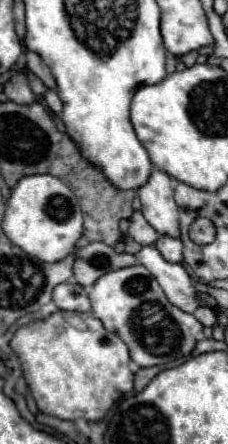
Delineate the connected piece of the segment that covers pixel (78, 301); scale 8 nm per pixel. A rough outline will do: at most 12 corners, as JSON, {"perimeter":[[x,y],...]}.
{"perimeter":[[64,282],[52,300],[60,310],[90,312],[88,290]]}

